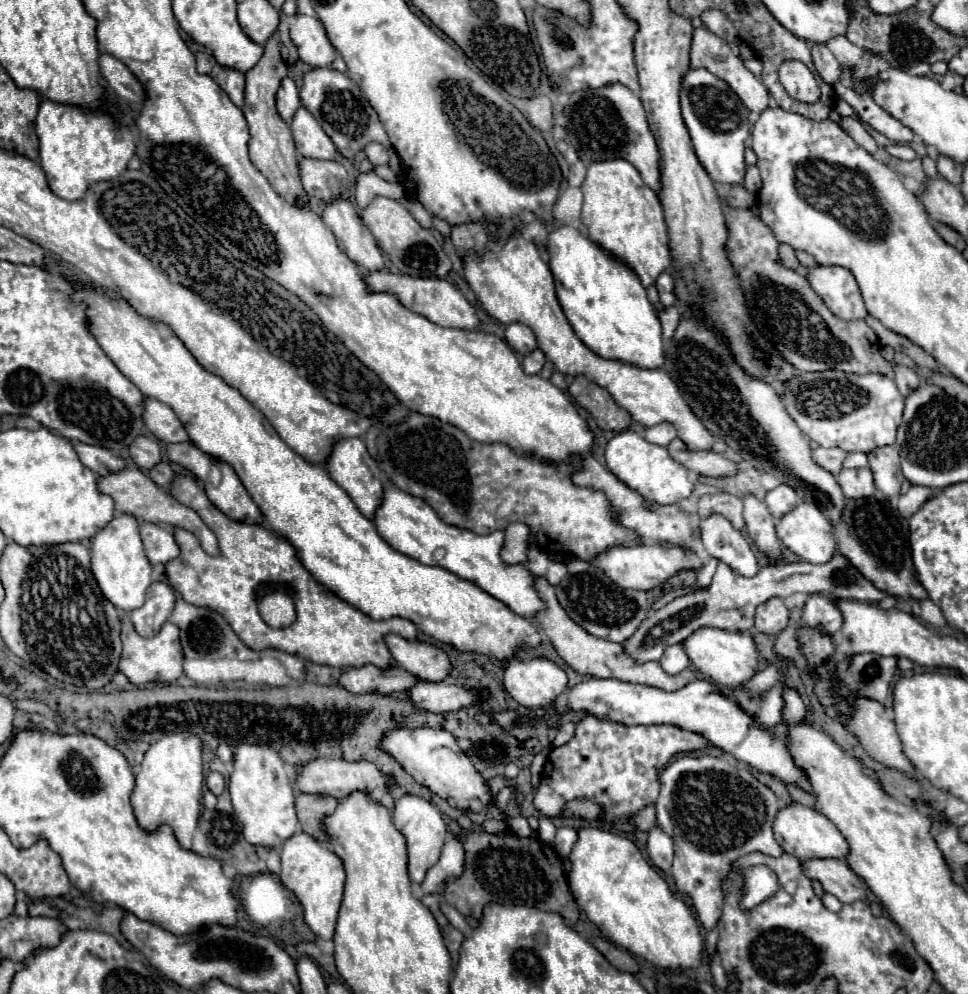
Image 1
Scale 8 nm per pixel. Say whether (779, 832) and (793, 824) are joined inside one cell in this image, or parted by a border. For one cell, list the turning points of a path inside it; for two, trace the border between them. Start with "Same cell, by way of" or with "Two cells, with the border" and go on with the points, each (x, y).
Same cell, by way of (785, 824)

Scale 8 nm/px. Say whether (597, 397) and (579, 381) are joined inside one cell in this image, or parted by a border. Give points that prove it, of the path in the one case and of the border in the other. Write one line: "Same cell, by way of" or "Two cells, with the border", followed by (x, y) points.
Same cell, by way of (587, 389)

